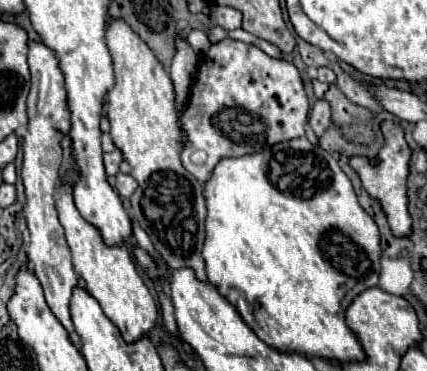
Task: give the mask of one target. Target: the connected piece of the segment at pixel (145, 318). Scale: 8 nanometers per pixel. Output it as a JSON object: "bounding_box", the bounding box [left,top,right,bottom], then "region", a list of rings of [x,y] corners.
{"bounding_box":[58,181,158,343],"region":[[[62,181],[58,187],[58,219],[66,231],[66,241],[72,251],[72,261],[74,261],[74,271],[78,277],[86,283],[86,289],[90,295],[94,295],[106,313],[106,317],[120,329],[122,337],[132,343],[144,335],[150,335],[154,321],[158,317],[158,307],[156,299],[144,285],[142,277],[136,271],[136,265],[130,255],[130,247],[126,243],[122,245],[106,245],[100,231],[82,219],[74,205],[74,183],[72,181]]]}

